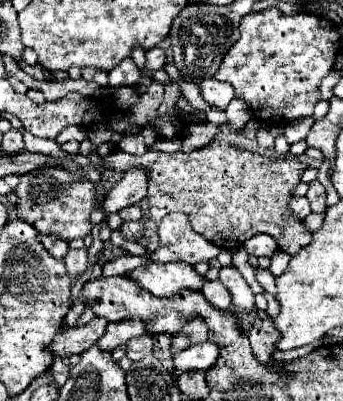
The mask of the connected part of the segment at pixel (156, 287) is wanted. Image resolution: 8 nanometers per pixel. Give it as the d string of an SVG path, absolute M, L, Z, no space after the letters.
M184 262L176 264L148 264L144 268L136 268L128 274L132 280L136 280L144 290L148 290L154 296L170 298L176 294L176 290L188 288L188 290L202 290L202 286L208 282L204 276L200 276L194 266L188 266Z

